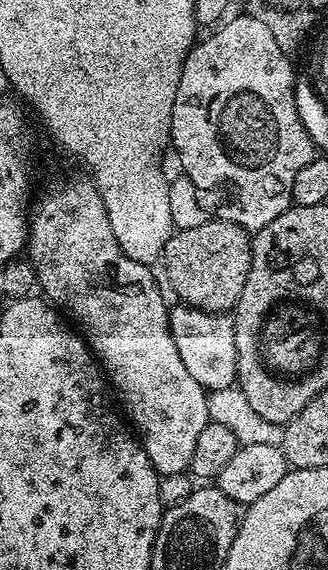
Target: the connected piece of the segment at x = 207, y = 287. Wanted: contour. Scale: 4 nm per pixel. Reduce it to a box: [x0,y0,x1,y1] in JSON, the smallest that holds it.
[160,219,252,313]

